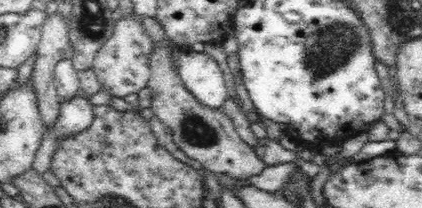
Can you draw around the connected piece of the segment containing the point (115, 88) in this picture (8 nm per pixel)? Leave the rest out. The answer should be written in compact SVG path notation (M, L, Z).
M139 18L131 22L118 22L111 39L94 56L93 69L99 82L115 97L124 98L147 87L151 77L150 53L152 39L147 35Z

